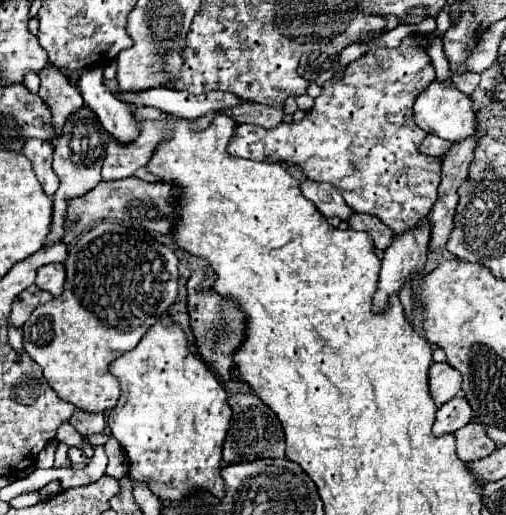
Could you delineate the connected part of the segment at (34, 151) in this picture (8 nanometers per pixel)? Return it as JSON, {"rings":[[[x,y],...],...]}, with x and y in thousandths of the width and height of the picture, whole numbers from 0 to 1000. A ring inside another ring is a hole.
{"rings":[[[61,270],[45,285],[45,301],[65,317],[65,332],[73,340],[73,348],[81,351],[85,371],[97,383],[105,383],[105,375],[117,367],[117,344],[109,340],[109,332],[101,324],[101,301],[105,301],[101,278]]]}

